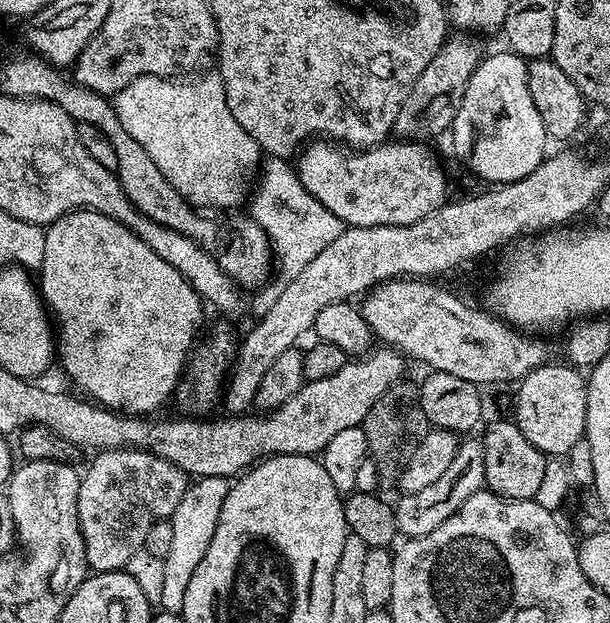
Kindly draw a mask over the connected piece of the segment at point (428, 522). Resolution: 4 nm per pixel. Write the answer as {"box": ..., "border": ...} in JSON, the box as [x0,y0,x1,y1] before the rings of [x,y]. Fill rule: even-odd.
{"box":[395,436,484,539],"border":[[[468,436],[461,441],[454,464],[446,468],[439,480],[422,488],[422,492],[403,495],[399,499],[401,502],[395,503],[396,529],[405,539],[421,538],[434,532],[438,524],[446,524],[446,520],[450,520],[450,516],[454,516],[454,512],[458,512],[458,508],[462,508],[462,504],[466,504],[466,500],[484,486],[484,444],[479,437],[472,437],[476,436]]]}

